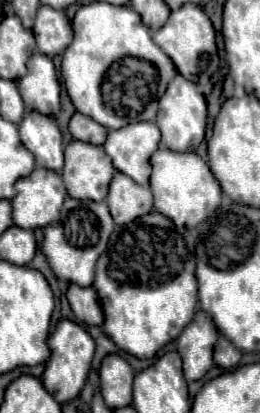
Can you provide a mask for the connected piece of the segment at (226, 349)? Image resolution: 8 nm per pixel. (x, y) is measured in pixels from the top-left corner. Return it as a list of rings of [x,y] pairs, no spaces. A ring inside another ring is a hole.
[[[220,337],[218,339],[218,345],[216,345],[216,351],[214,351],[214,363],[222,369],[232,369],[240,363],[240,357],[242,357],[242,351],[238,347],[234,347],[226,337]]]

